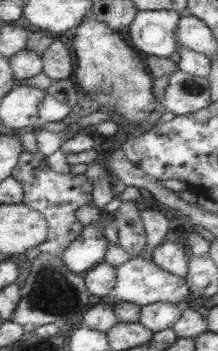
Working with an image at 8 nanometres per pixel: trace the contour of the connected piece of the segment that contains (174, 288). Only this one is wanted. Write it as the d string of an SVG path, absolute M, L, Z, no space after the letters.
M135 255L115 267L115 285L111 289L111 294L117 300L145 306L146 304L153 304L153 302L170 302L177 305L185 301L191 292L184 278L161 270L157 264L153 264L152 260Z

